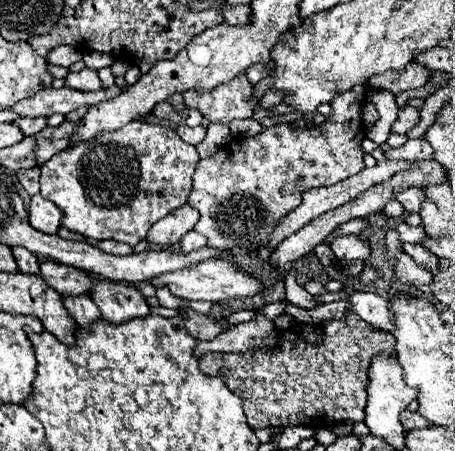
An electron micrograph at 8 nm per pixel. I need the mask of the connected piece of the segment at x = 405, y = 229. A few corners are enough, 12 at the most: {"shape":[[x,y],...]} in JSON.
{"shape":[[406,223],[396,227],[400,243],[424,239],[422,227],[410,227]]}

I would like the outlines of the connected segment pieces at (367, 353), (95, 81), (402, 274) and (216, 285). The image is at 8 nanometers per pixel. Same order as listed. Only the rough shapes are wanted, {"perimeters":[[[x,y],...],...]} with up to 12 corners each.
{"perimeters":[[[348,311],[206,353],[252,429],[364,419],[396,339]],[[96,71],[68,73],[66,87],[96,91],[102,87]],[[406,253],[394,267],[396,279],[408,285],[432,283],[432,273],[416,267]],[[228,259],[152,277],[186,301],[254,297],[258,279]]]}

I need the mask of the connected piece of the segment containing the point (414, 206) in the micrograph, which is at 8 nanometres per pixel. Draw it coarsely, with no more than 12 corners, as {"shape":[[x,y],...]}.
{"shape":[[410,187],[396,199],[410,213],[420,213],[428,201],[424,189]]}

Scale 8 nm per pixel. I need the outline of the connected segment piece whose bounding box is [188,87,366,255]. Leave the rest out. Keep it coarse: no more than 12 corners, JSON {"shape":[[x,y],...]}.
{"shape":[[366,87],[200,159],[194,231],[254,255],[306,189],[364,169]]}

